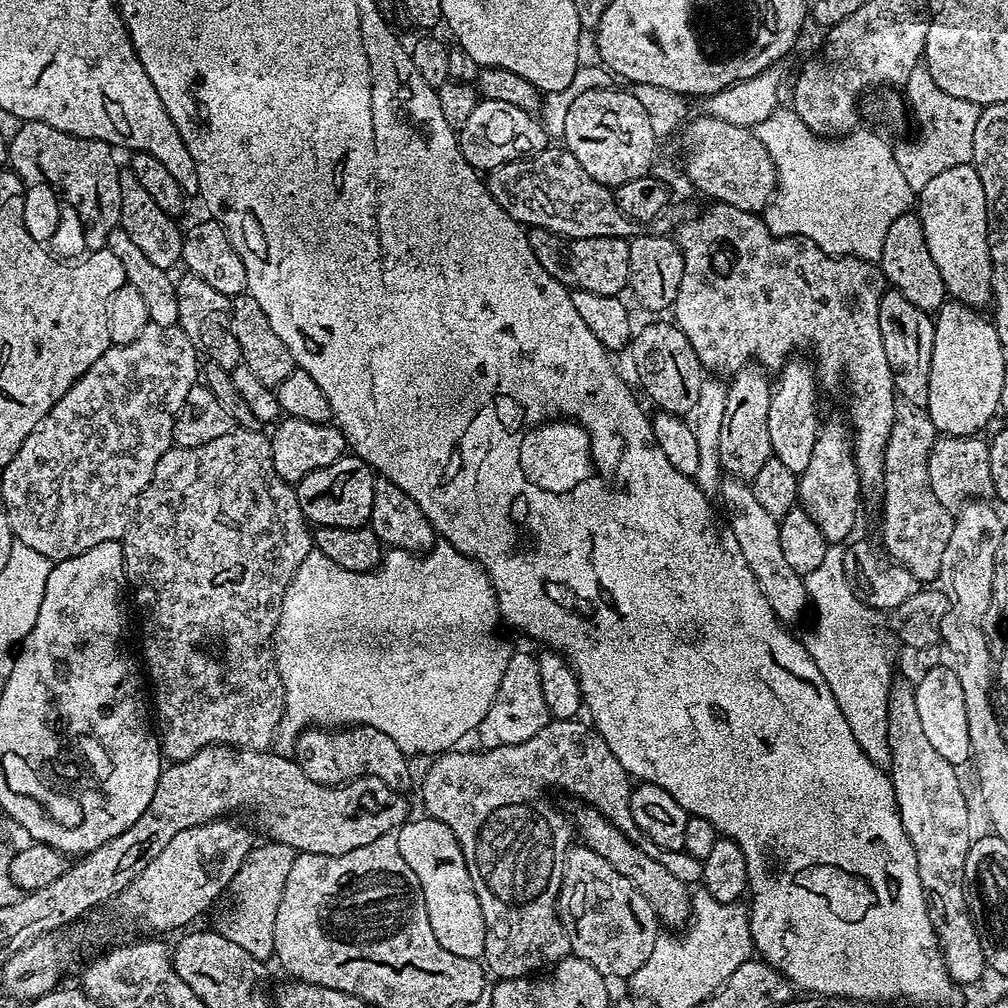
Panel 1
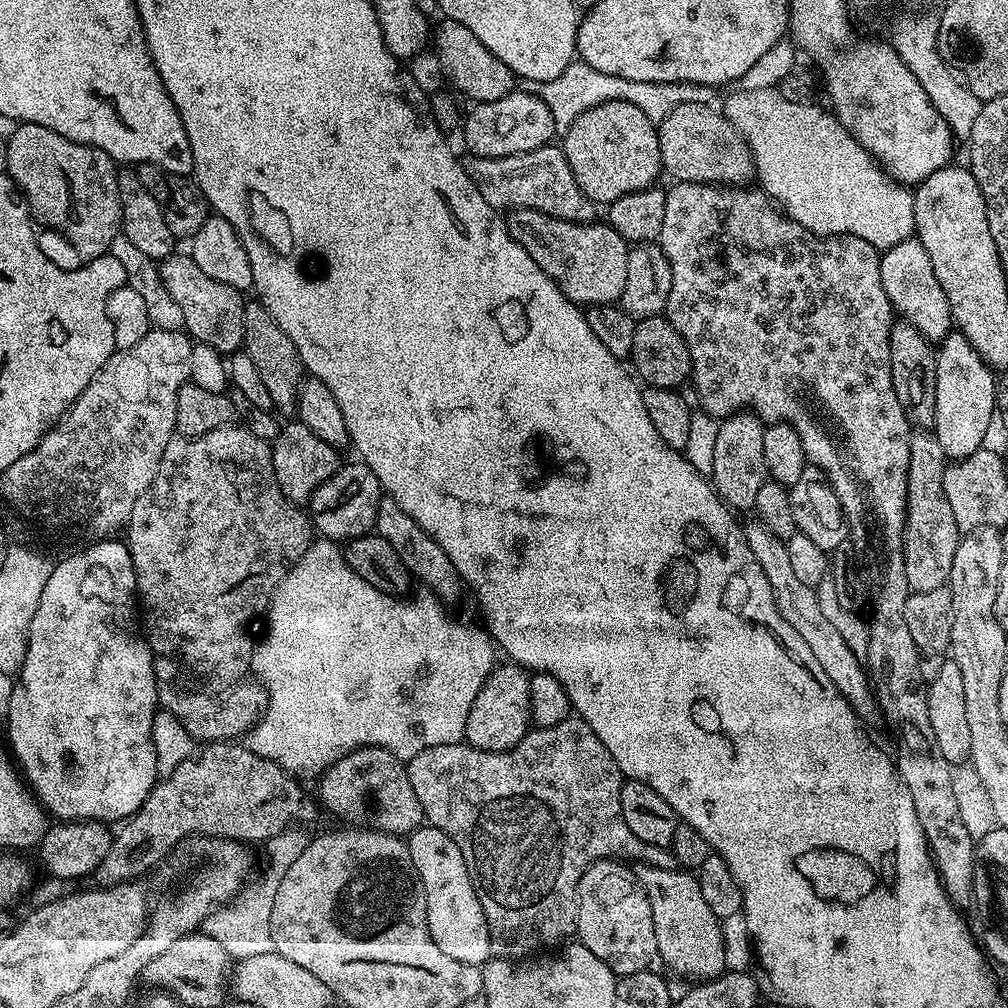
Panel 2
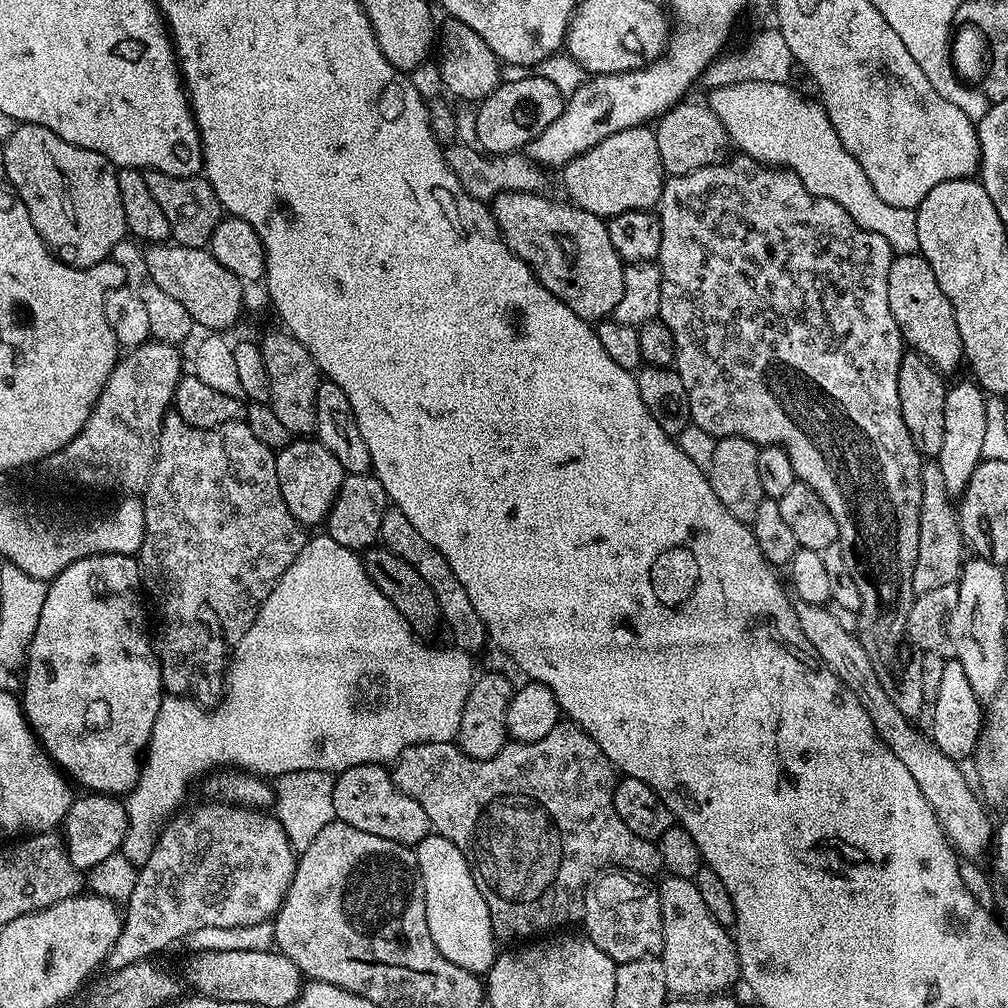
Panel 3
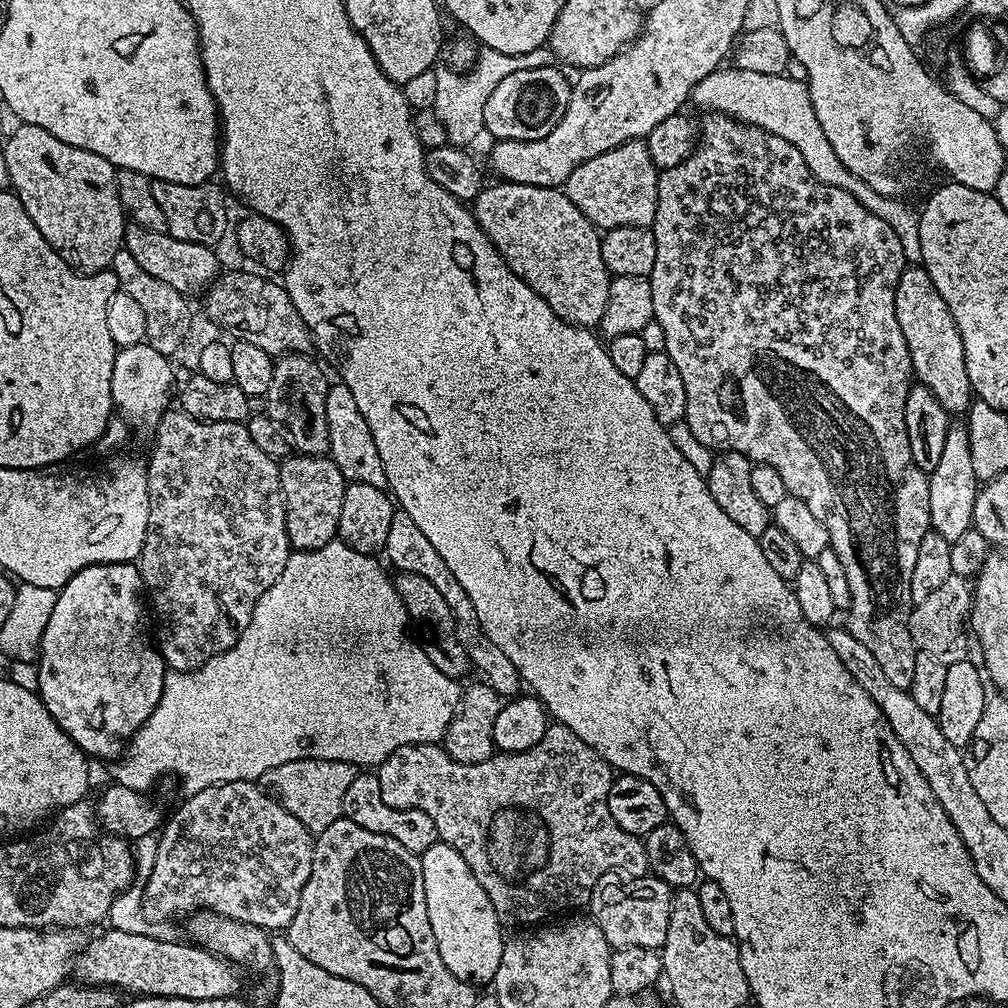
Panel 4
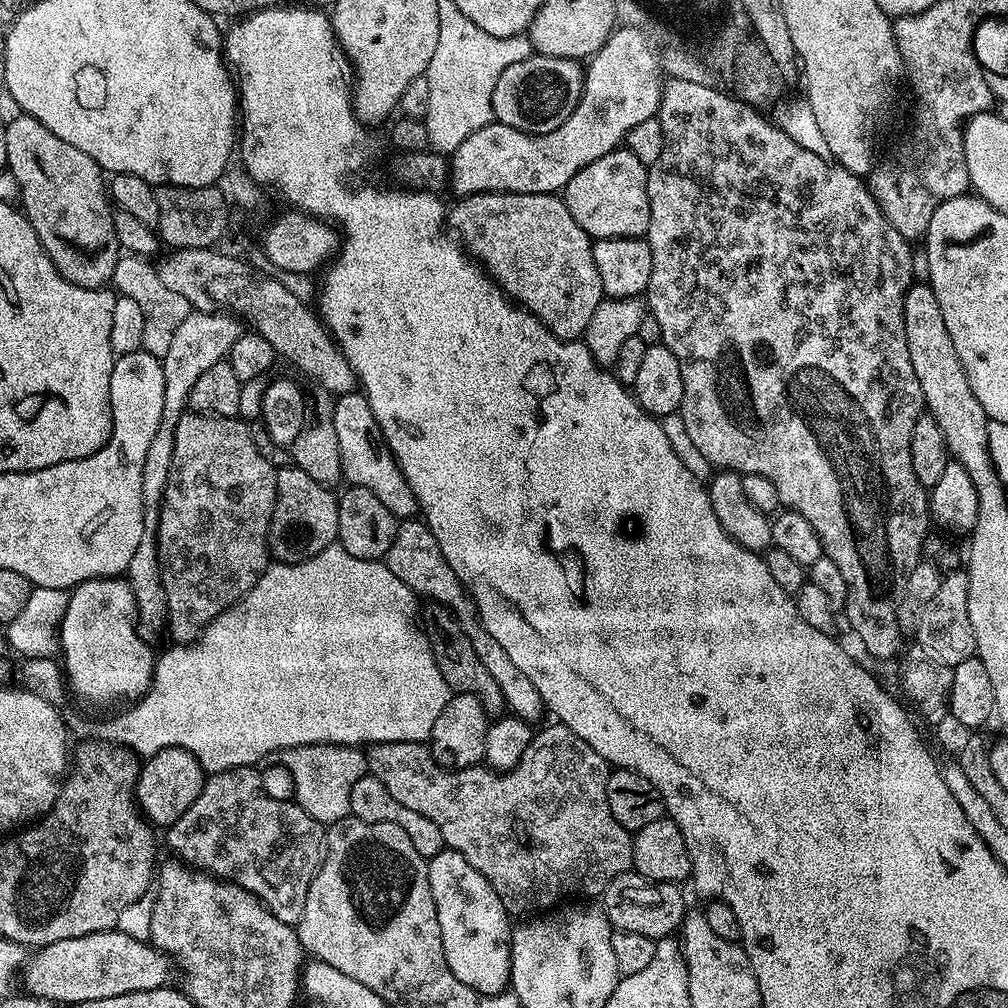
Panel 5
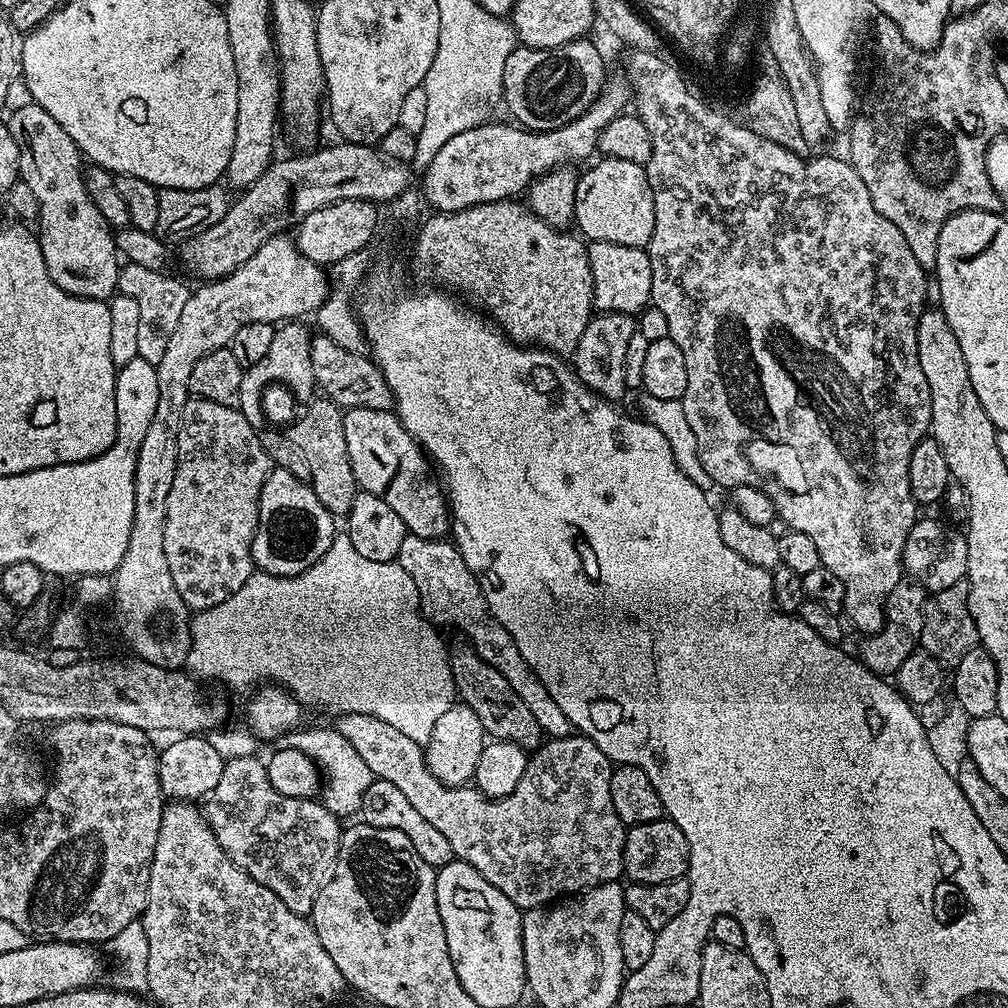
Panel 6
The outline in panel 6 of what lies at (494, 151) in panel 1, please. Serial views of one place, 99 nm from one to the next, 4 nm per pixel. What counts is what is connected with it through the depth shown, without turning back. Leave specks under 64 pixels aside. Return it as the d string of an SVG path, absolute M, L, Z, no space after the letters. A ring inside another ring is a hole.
M581 38L557 48L518 46L513 50L505 64L502 104L508 107L509 114L513 116L509 117L517 125L527 128L530 132L549 132L561 128L582 115L600 97L600 88L606 79L604 56L590 41L591 39Z

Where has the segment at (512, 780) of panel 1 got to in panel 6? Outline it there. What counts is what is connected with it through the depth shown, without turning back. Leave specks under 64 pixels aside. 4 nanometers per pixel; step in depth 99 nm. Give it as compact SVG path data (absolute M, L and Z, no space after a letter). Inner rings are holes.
M345 712L337 720L340 721L335 721L335 729L350 742L351 746L358 750L359 757L373 771L375 779L385 780L391 782L393 786L398 786L398 790L402 790L402 794L406 794L406 798L410 798L410 806L414 806L414 810L418 810L418 814L422 814L422 818L426 818L426 822L430 822L430 826L434 826L445 836L446 842L450 842L453 857L457 860L465 860L467 864L474 866L474 870L478 870L478 874L482 874L482 878L486 878L486 882L490 882L490 886L498 886L498 890L502 890L502 894L506 894L506 898L510 898L510 902L514 902L517 908L521 910L542 908L569 894L585 892L587 888L593 888L599 884L610 884L621 879L624 871L626 825L618 818L618 814L614 810L614 802L610 802L610 778L614 765L606 754L602 754L602 750L598 750L598 746L589 736L573 734L545 739L540 747L529 755L528 765L522 774L522 779L518 782L518 786L514 786L514 790L510 790L508 796L493 798L485 792L479 792L474 786L455 788L438 782L438 778L434 778L434 774L430 774L430 770L426 766L423 747L418 742L414 742L414 738L406 738L406 734L394 730L394 726L382 722L382 718L374 718L370 714Z

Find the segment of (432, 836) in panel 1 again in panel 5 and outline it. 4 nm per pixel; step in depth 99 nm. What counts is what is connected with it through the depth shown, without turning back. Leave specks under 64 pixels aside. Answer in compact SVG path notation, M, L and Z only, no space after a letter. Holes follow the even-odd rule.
M451 850L440 852L428 860L428 877L438 914L438 926L442 926L442 946L446 962L450 970L454 970L454 978L458 978L458 982L466 982L466 986L473 988L481 997L496 996L505 991L510 984L514 928L511 923L508 925L510 913L504 908L494 886L490 886L490 882L486 882L486 878L482 878L482 874L478 874L478 870L474 870L474 866L470 866L470 862L462 858L462 854Z

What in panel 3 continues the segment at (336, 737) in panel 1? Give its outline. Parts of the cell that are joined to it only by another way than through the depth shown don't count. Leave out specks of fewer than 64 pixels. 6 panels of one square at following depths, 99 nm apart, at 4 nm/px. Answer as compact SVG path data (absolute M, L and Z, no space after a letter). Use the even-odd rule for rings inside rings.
M363 764L354 766L339 773L333 782L333 802L335 819L346 822L346 826L354 826L354 830L366 830L366 834L378 834L378 838L386 838L390 842L398 842L405 846L422 843L433 831L430 818L426 818L426 810L414 802L392 779L392 773L383 764Z

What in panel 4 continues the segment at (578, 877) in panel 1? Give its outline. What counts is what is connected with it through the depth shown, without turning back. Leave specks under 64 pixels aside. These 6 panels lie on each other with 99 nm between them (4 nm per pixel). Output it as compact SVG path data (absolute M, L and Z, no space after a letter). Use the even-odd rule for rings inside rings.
M607 872L598 878L592 891L590 916L602 934L606 934L606 942L613 950L626 946L646 946L660 950L666 942L666 930L670 926L673 891L665 880L651 874L619 876L615 872Z

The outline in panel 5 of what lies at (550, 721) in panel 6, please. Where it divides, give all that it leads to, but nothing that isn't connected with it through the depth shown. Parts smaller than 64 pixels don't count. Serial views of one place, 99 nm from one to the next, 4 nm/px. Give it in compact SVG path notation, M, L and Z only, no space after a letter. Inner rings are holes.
M404 518L397 523L394 542L390 542L386 563L390 570L394 570L394 578L402 578L402 582L406 582L406 586L410 586L410 590L416 593L417 597L444 604L452 611L452 615L470 638L475 653L481 658L486 669L490 670L494 681L498 682L498 690L502 690L507 711L511 715L529 722L536 722L540 715L545 715L542 694L538 694L538 690L534 690L534 682L530 682L530 678L526 678L526 674L522 674L522 670L518 670L518 666L510 662L506 650L502 650L502 646L498 646L494 638L490 638L490 634L476 615L476 604L462 586L458 574L450 570L450 562L442 558L442 550L423 519Z

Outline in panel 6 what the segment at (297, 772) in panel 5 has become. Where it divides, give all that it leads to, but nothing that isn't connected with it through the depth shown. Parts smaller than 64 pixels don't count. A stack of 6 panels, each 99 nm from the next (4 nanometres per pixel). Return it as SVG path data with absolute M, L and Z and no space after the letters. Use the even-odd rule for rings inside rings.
M335 727L302 729L298 728L287 732L286 735L280 735L278 739L272 742L273 751L296 749L315 760L323 778L320 791L321 803L326 805L327 809L338 818L345 818L344 816L350 815L353 817L356 813L359 813L362 794L369 789L369 786L375 780L373 771L370 770L366 762L362 762L358 750L351 746L346 738L343 738Z

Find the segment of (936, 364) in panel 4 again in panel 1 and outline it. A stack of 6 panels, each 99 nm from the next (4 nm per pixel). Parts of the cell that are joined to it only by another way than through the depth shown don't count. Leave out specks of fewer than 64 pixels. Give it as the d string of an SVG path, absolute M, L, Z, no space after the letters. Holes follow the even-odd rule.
M919 215L899 216L894 226L886 230L886 242L882 246L878 267L883 272L885 281L895 291L905 295L910 302L914 302L918 310L935 314L945 304L946 293L942 274L938 274L938 266L934 266L934 258L930 258L930 250L926 250L926 238L922 234Z

